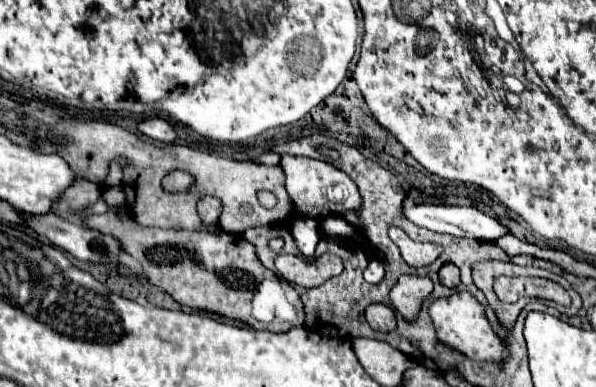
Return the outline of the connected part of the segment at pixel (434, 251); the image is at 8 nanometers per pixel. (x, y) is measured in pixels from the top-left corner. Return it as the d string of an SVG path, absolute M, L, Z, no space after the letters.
M399 227L389 229L391 241L399 247L401 257L409 263L411 267L425 267L430 265L443 252L441 245L432 243L415 243L411 241Z

